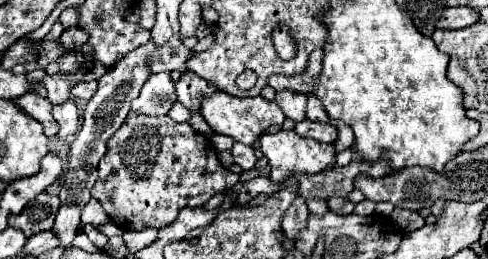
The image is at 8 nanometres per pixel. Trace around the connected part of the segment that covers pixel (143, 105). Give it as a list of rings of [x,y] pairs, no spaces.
[[[170,72],[152,74],[144,82],[138,98],[132,102],[132,112],[142,112],[146,116],[164,116],[176,100],[178,98],[170,80]]]

